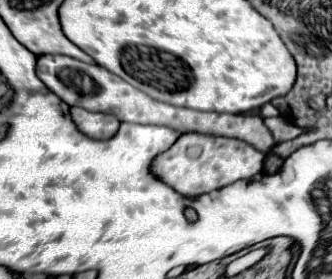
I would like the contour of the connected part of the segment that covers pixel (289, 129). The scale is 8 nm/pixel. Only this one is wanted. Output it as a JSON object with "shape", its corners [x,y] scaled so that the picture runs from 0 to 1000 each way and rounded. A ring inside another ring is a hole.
{"shape":[[[804,419],[804,427],[792,427],[792,441],[816,470],[828,505],[870,505],[870,498],[889,498],[907,477],[919,477],[919,462],[883,448],[877,434],[864,434],[852,419]]]}

